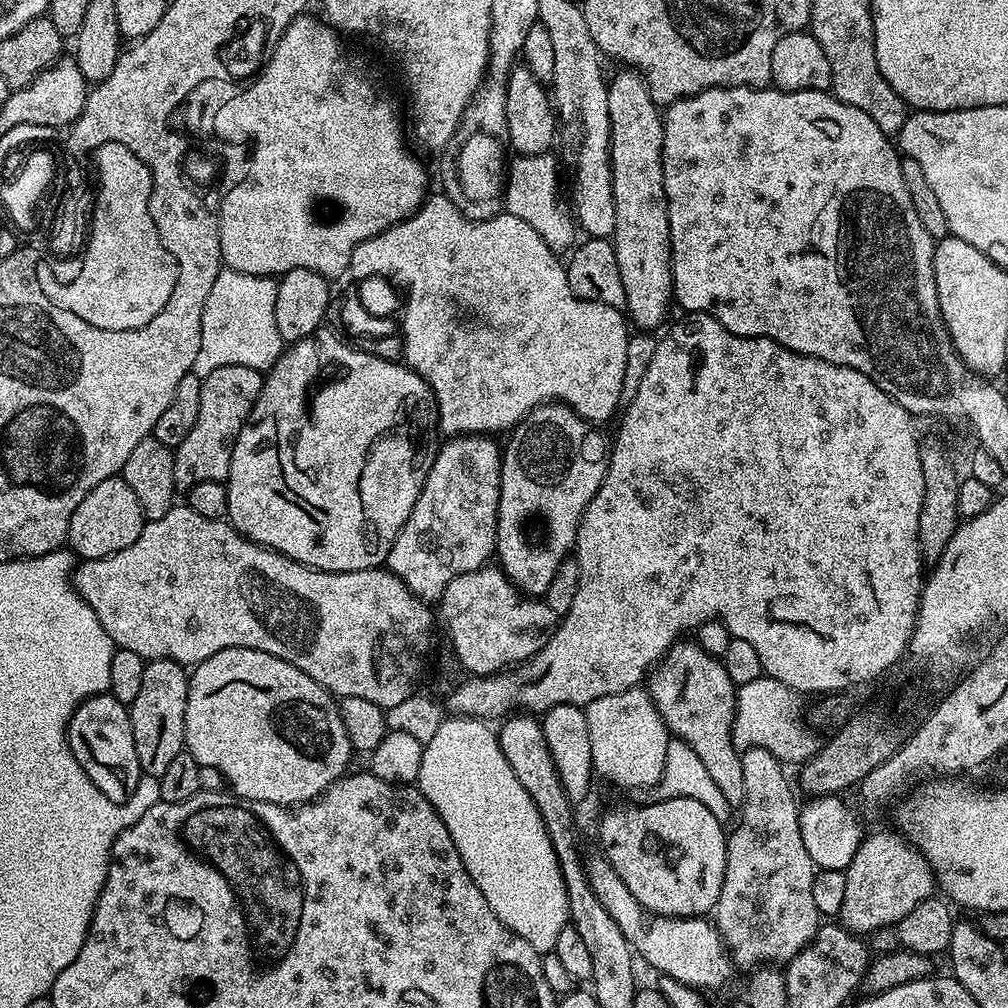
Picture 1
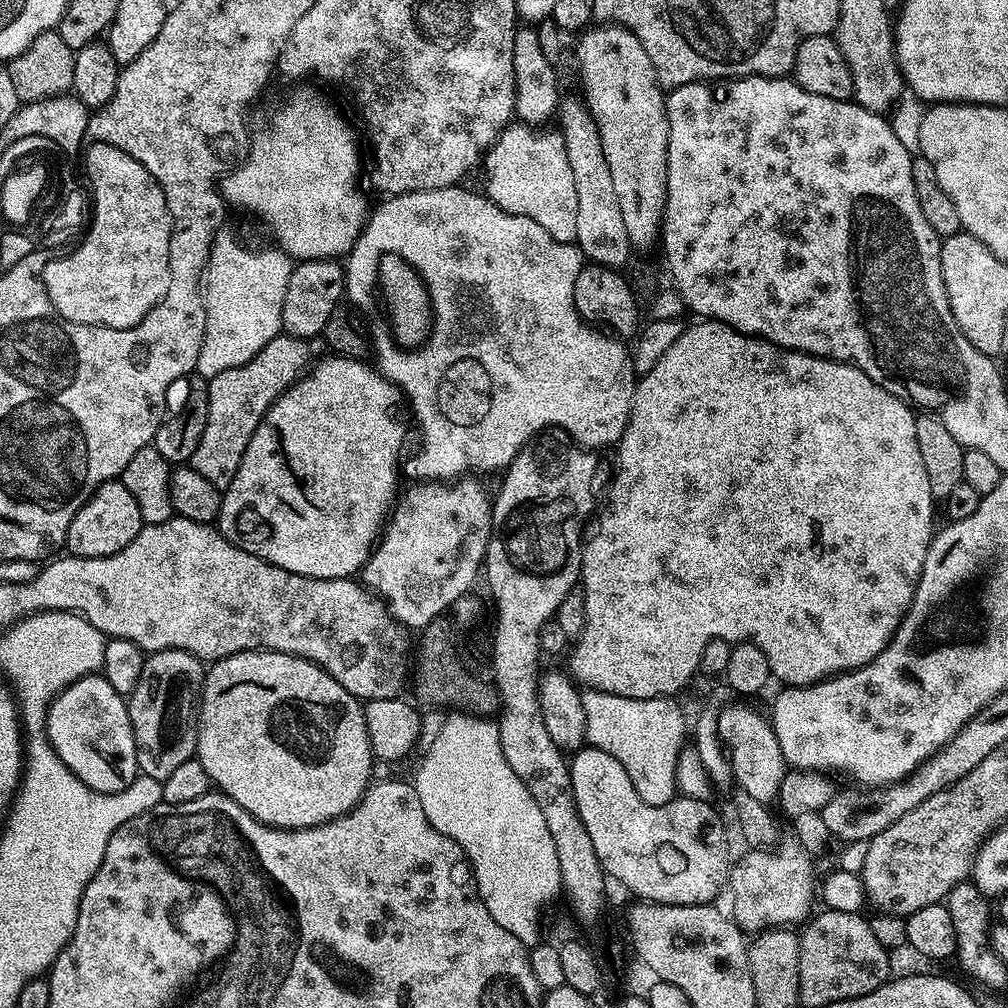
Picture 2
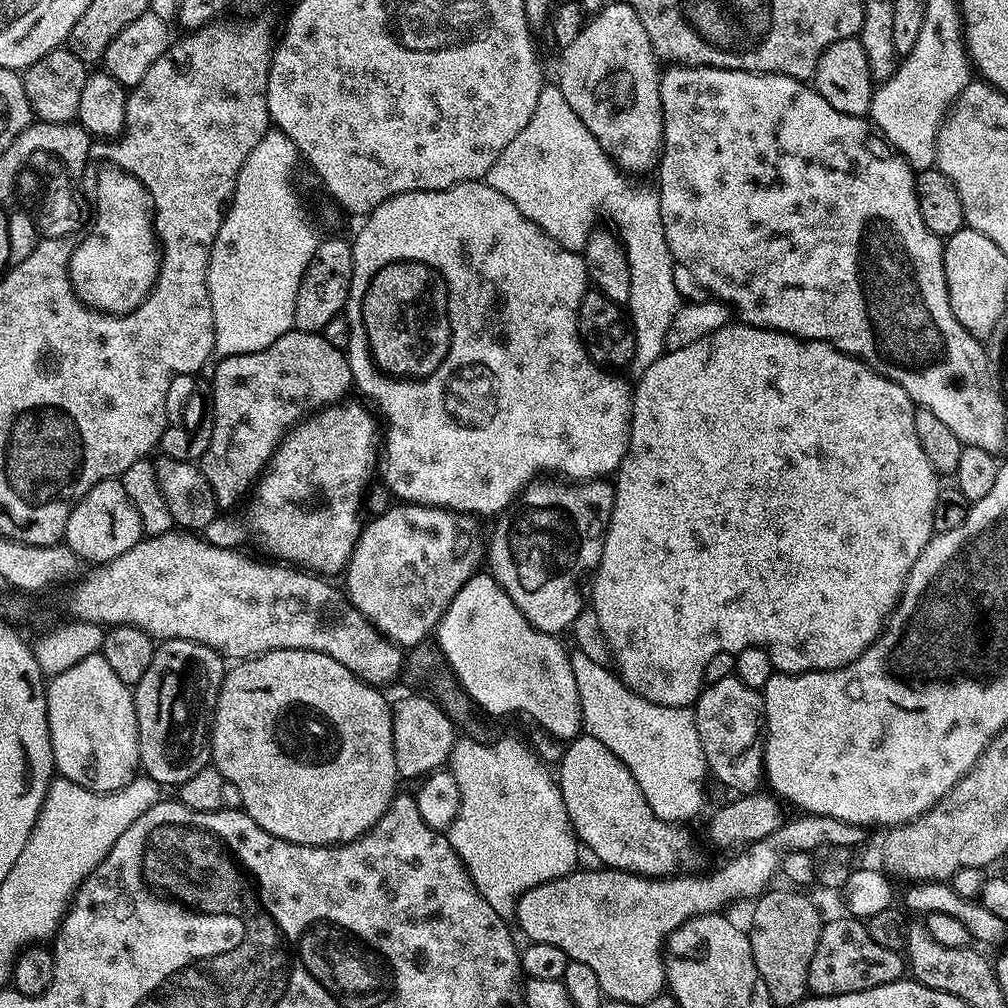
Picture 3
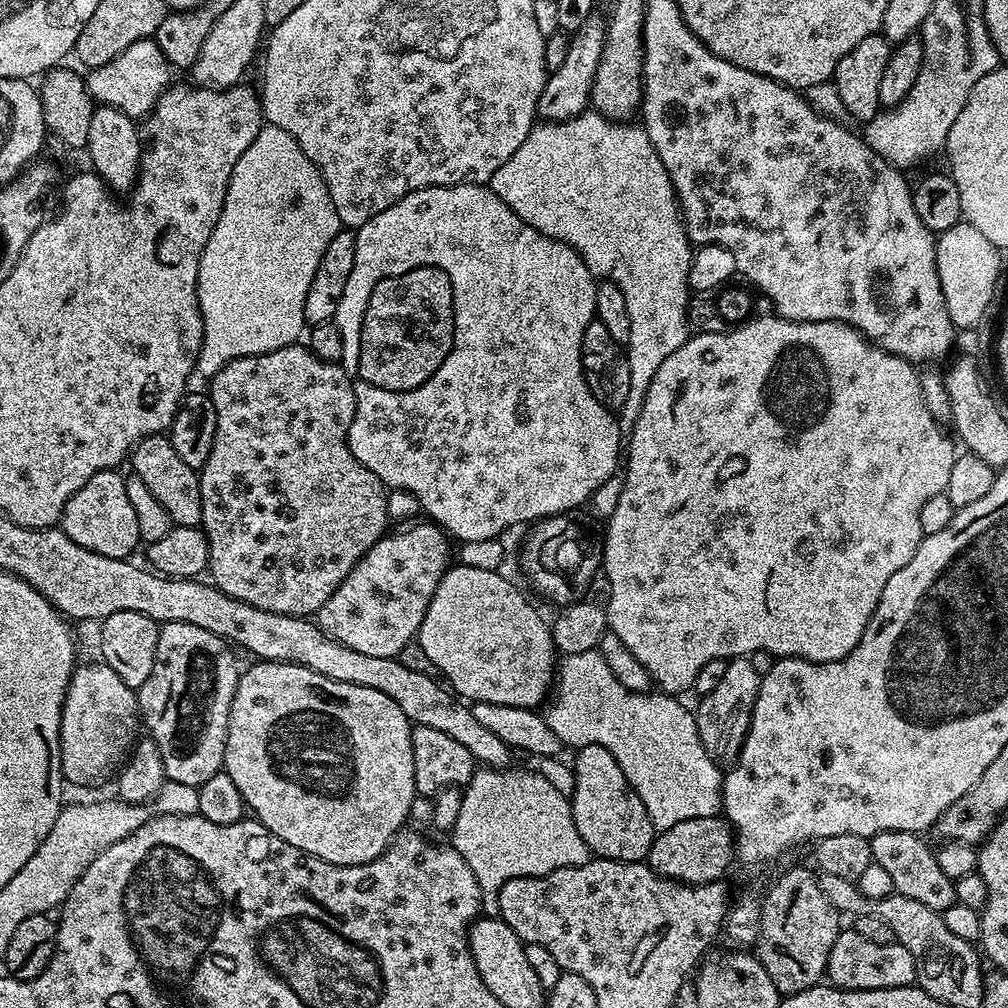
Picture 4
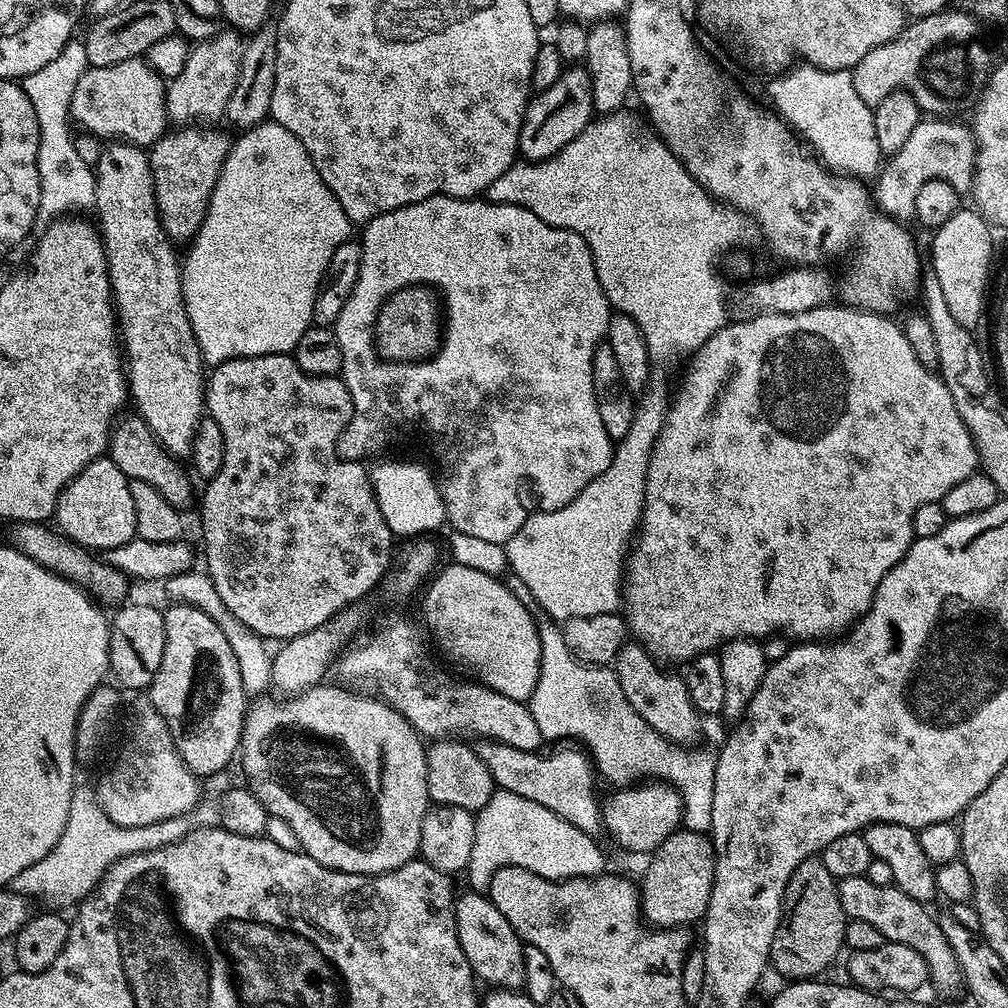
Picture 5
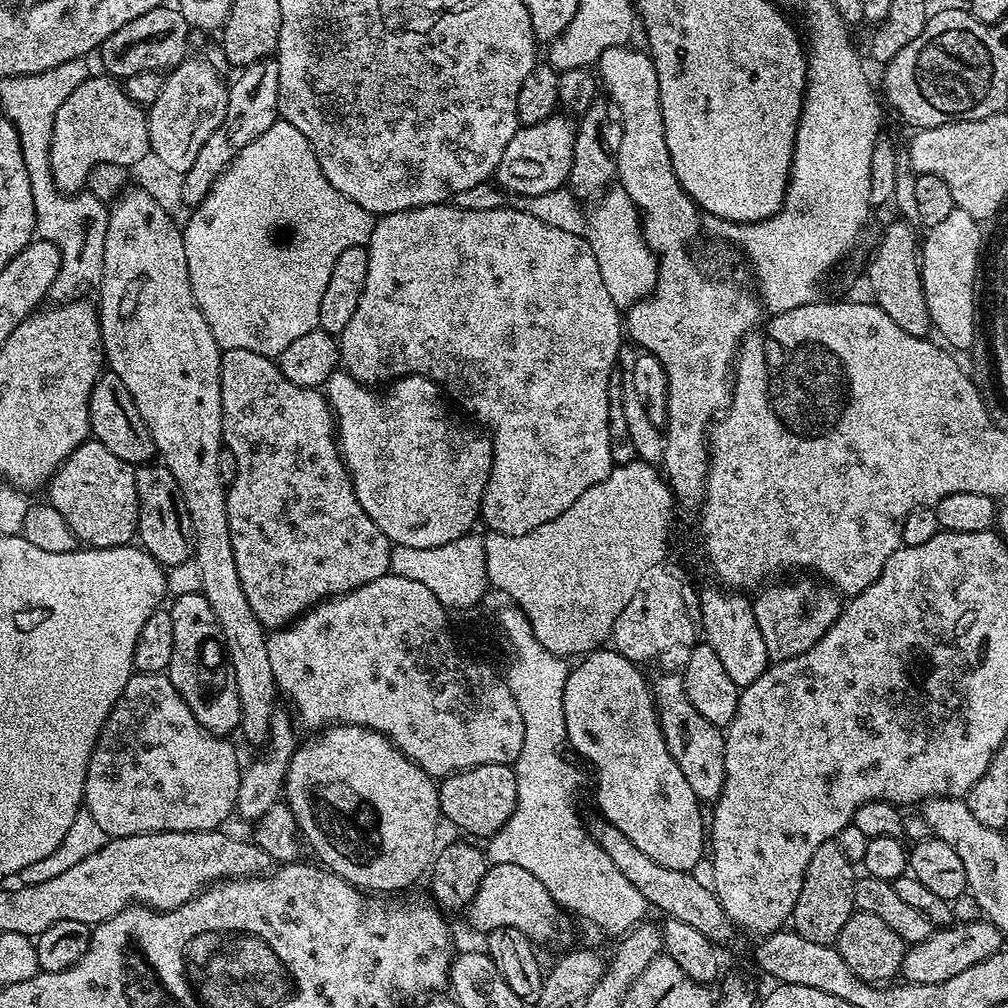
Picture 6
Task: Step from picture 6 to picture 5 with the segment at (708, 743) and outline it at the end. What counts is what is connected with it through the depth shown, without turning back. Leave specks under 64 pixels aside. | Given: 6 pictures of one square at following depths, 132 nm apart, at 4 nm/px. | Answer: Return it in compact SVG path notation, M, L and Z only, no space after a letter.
M625 642L614 659L616 681L620 684L626 702L658 734L662 734L672 743L692 746L700 736L701 713L692 705L690 694L684 685L683 675L679 671L667 672L665 665L639 642Z

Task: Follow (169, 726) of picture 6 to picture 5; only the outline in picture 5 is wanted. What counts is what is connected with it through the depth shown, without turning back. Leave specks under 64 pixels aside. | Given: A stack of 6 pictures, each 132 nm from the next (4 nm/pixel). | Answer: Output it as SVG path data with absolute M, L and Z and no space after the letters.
M145 706L132 720L132 729L116 756L116 761L108 768L108 773L100 780L98 795L105 813L120 829L150 827L163 820L184 818L188 811L200 800L200 784L195 772L191 772L180 756L176 743L172 741L170 730L156 708Z

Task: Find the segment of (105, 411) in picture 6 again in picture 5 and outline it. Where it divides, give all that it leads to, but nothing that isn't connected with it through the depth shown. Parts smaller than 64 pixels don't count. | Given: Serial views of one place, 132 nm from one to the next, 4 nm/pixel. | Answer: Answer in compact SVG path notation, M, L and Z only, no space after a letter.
M132 414L129 420L121 419L112 429L112 435L108 442L107 455L126 474L129 481L147 482L170 502L170 506L181 510L192 500L192 484L188 481L188 476L184 473L184 468L179 459L173 456L160 439L150 430L150 426L145 420L141 420L139 415Z

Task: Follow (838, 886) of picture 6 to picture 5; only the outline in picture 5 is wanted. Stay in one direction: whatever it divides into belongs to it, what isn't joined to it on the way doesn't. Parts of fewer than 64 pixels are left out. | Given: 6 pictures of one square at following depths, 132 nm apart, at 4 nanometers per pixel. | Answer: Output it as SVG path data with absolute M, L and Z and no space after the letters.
M813 858L802 862L798 870L790 878L790 882L784 891L785 913L780 917L780 925L774 934L774 942L770 953L770 964L774 969L777 968L787 979L792 982L808 982L819 972L824 972L836 960L840 948L845 947L844 931L848 925L848 915L842 910L842 902L838 898L836 885L838 880L833 877L820 858Z

